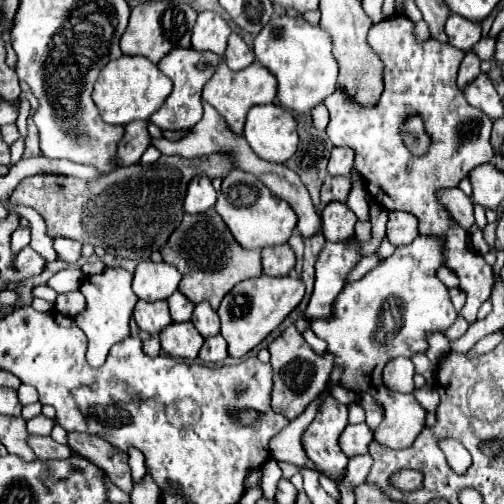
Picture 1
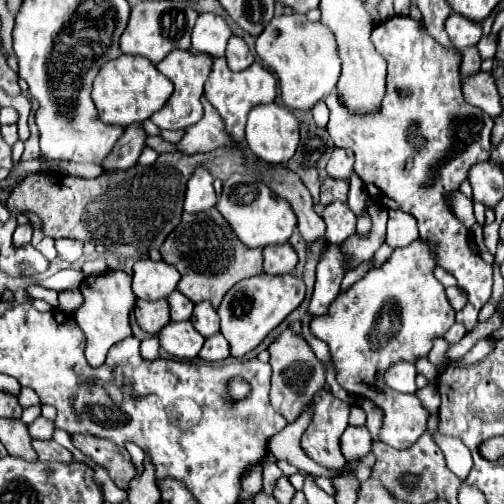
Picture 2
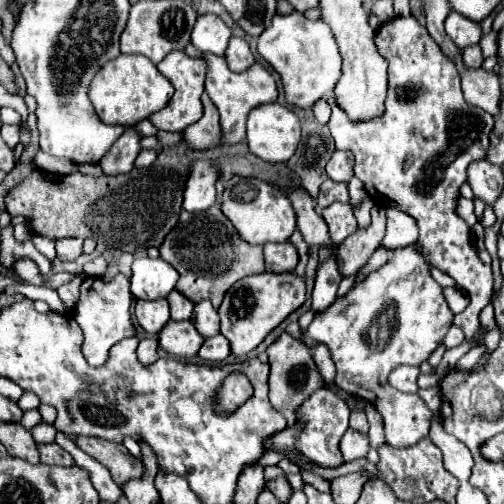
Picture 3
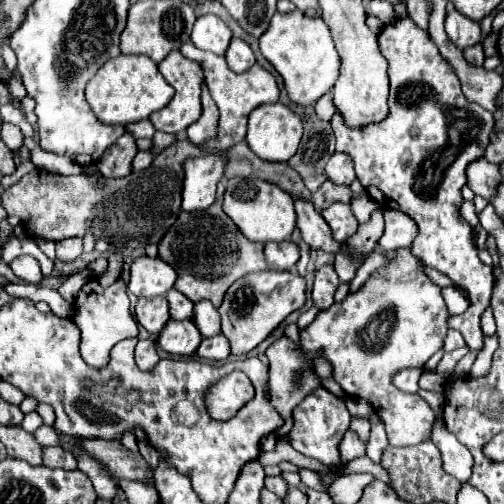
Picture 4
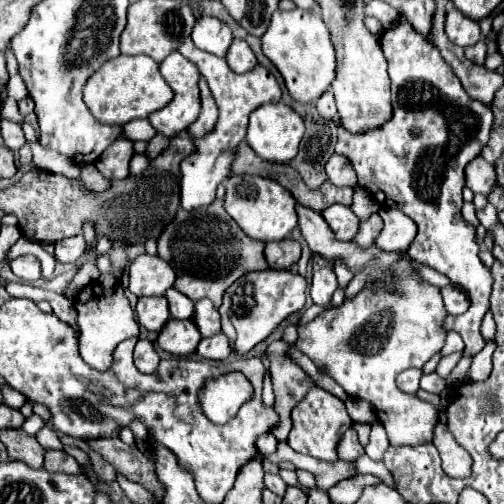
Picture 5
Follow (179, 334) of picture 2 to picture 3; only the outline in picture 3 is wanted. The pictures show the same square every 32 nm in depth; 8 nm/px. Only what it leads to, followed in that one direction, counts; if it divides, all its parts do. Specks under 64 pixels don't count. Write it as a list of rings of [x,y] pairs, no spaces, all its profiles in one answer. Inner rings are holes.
[[[170,320],[158,334],[158,342],[172,356],[194,358],[200,350],[200,344],[204,342],[204,338],[198,334],[198,330],[194,328],[194,324],[190,320],[184,320],[184,322]]]

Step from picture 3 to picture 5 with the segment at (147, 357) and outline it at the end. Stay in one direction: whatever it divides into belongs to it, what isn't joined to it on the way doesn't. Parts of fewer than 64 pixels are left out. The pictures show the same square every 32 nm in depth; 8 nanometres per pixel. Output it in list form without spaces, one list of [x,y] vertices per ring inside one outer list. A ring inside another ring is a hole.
[[[140,340],[134,348],[134,362],[140,372],[154,372],[154,368],[160,362],[160,356],[156,354],[154,346],[148,340]]]

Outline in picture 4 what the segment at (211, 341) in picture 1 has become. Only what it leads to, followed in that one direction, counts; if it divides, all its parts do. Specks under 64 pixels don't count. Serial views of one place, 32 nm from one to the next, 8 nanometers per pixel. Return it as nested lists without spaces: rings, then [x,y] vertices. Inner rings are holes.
[[[216,334],[212,338],[204,338],[200,348],[198,348],[198,356],[206,358],[206,360],[226,360],[230,356],[230,344],[226,340],[224,334]]]

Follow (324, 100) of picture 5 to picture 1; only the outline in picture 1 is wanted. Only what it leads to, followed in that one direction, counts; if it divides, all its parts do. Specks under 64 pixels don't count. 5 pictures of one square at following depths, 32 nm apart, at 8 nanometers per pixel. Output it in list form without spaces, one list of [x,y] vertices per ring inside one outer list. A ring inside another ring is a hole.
[[[320,104],[320,106],[316,106],[316,108],[312,110],[312,122],[314,122],[314,128],[326,130],[326,128],[328,128],[328,120],[330,120],[330,114],[328,114],[328,110],[324,108],[324,104]]]

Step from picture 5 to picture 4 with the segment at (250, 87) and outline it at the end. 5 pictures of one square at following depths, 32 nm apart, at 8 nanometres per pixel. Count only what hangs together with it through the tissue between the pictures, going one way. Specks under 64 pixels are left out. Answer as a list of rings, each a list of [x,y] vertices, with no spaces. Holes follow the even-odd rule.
[[[188,40],[188,44],[184,44],[180,48],[180,52],[190,58],[190,60],[198,60],[204,68],[204,82],[210,90],[210,96],[216,98],[216,106],[220,110],[220,126],[218,126],[218,136],[216,140],[210,140],[204,144],[204,148],[208,152],[214,152],[214,150],[226,150],[230,146],[234,146],[236,142],[244,140],[246,138],[246,120],[248,120],[248,114],[262,106],[262,104],[268,104],[268,102],[278,102],[278,96],[280,96],[280,90],[278,90],[278,84],[276,84],[276,78],[264,70],[260,64],[254,64],[248,72],[242,72],[242,74],[236,74],[228,68],[226,60],[222,56],[216,56],[212,52],[204,52],[204,50],[198,50],[196,46],[192,46],[192,42]],[[220,156],[192,158],[184,164],[182,210],[196,212],[208,208],[216,200],[216,184],[224,176],[224,160]]]

